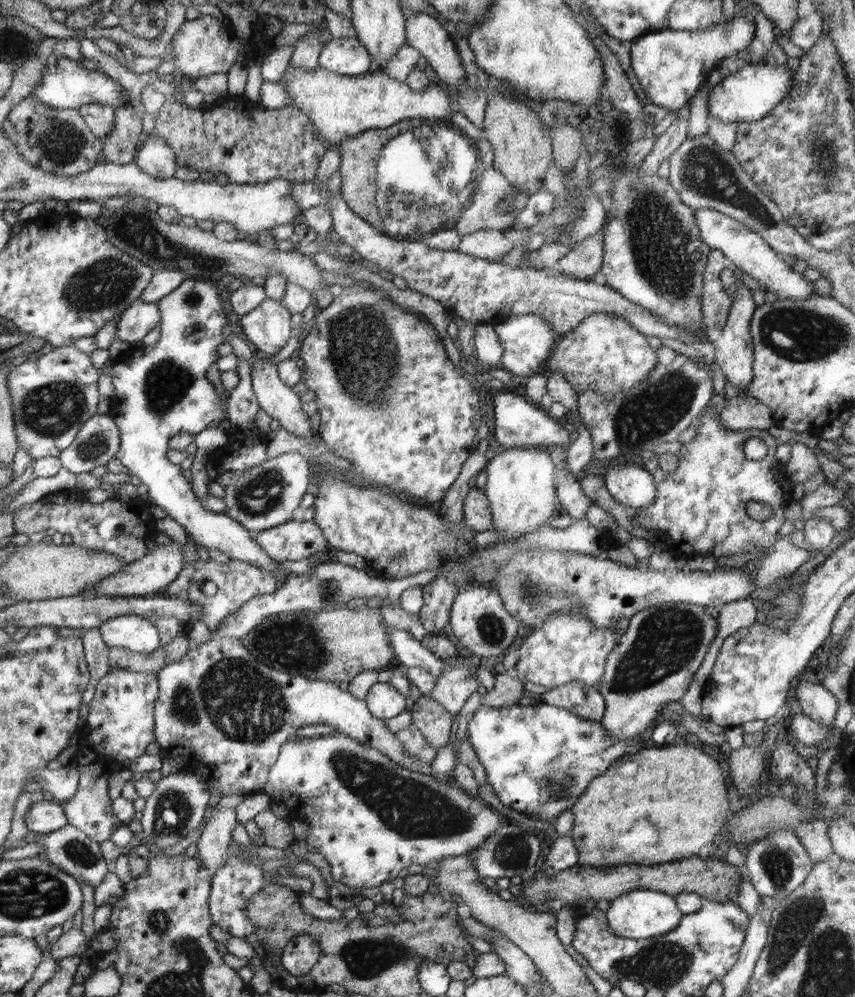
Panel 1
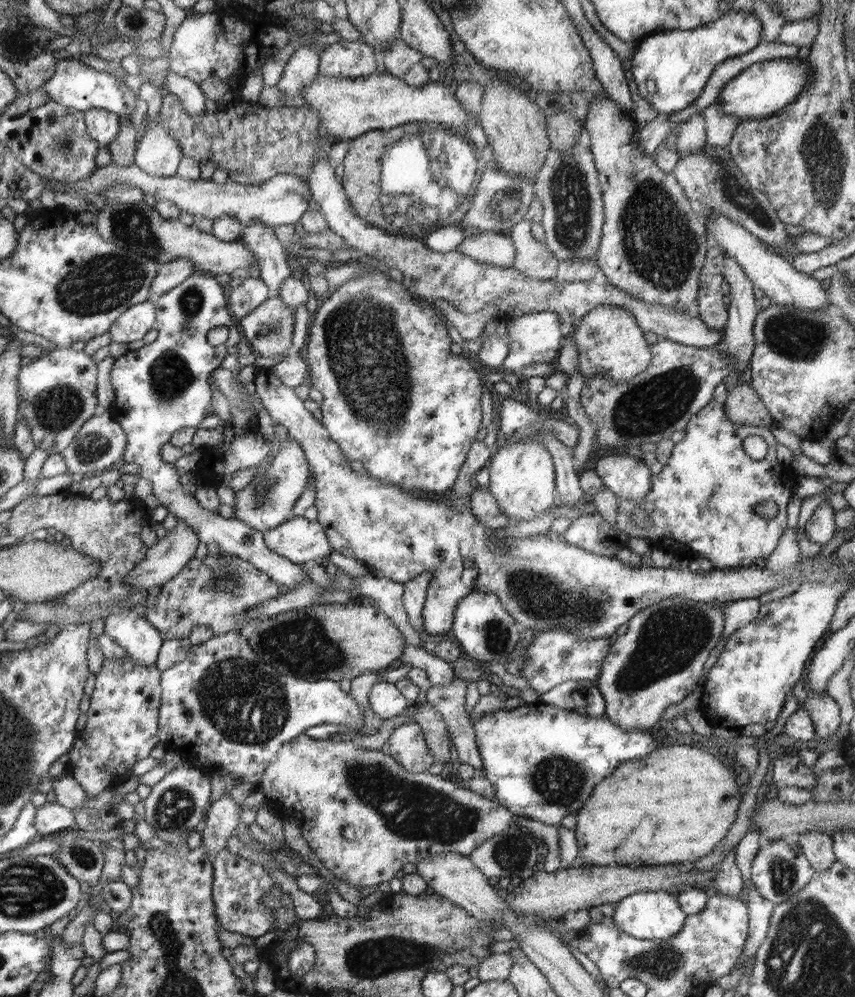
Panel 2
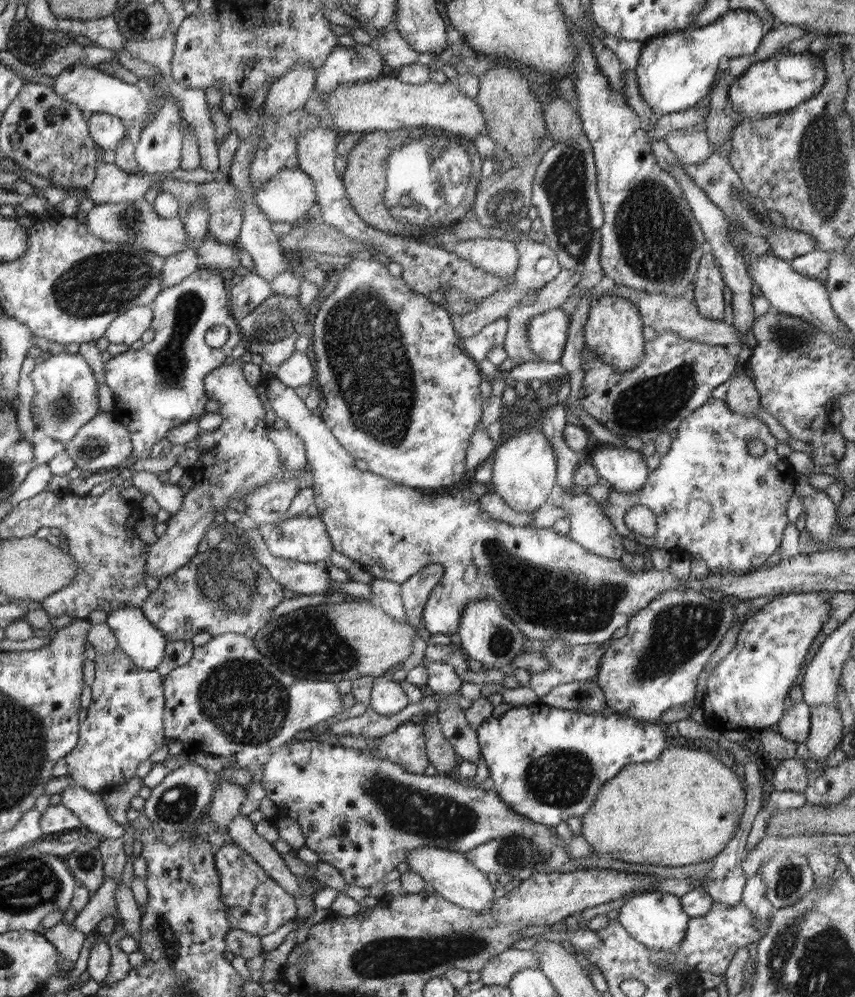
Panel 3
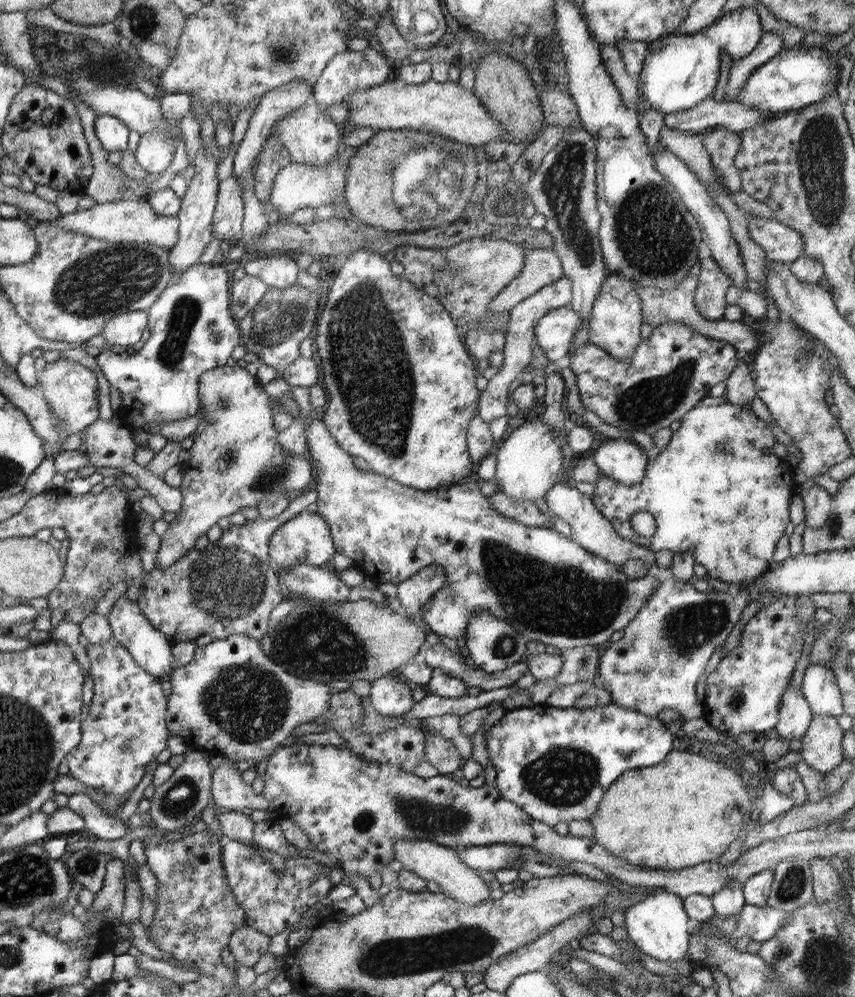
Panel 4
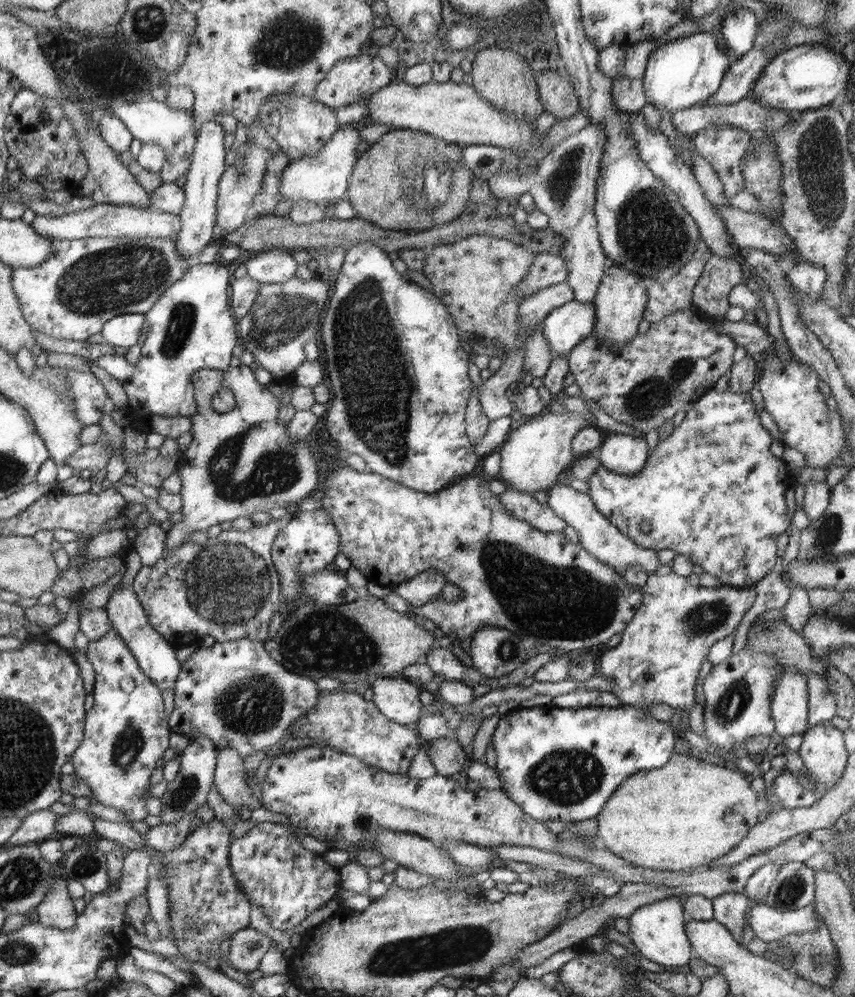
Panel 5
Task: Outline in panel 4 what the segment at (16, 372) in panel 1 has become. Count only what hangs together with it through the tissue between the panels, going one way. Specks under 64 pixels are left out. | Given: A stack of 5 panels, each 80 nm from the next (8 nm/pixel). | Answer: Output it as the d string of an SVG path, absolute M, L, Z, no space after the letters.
M68 355L62 356L61 359L48 363L39 372L38 383L43 386L44 398L53 415L59 420L59 428L65 434L72 436L98 420L98 396L96 396L98 386L96 386L96 376L90 368L74 360L68 360Z

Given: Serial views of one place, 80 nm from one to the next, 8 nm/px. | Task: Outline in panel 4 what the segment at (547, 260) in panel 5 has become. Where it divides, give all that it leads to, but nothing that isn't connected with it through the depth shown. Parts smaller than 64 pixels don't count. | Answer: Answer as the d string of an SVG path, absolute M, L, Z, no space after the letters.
M525 247L524 251L521 274L489 300L488 309L491 312L510 310L526 297L564 276L560 257L552 249Z

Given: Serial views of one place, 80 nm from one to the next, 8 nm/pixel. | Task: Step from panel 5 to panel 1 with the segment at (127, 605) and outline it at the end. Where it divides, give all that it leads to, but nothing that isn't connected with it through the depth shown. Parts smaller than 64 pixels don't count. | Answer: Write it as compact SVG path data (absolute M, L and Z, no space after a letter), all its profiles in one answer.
M126 614L112 618L103 622L99 629L109 648L123 648L142 654L162 648L154 622L140 615Z

